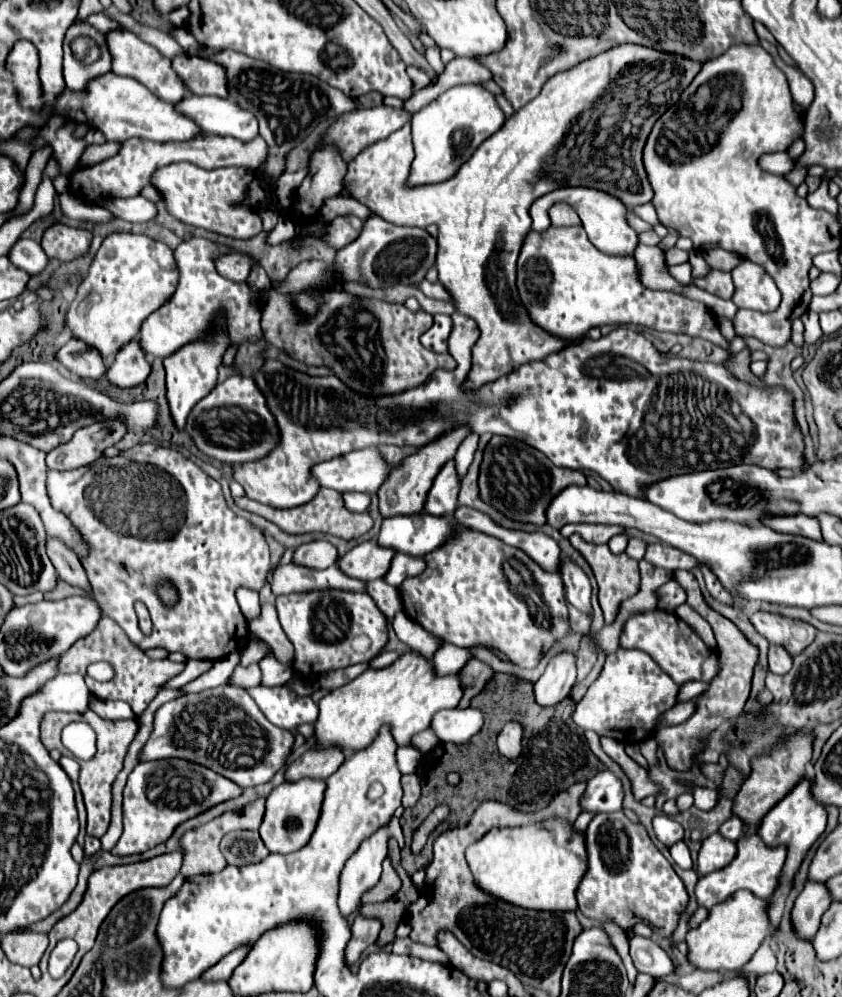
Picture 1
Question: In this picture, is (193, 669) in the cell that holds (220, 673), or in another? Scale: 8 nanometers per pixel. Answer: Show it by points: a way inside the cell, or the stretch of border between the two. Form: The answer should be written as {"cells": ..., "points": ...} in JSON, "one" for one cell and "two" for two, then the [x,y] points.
{"cells":"two","points":[[180,690],[186,683],[210,670],[214,666],[214,662]]}

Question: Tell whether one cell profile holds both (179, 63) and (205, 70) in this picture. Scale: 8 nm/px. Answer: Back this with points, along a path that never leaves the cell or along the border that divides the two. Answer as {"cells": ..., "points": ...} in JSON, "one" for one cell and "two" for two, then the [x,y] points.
{"cells":"one","points":[[190,68]]}

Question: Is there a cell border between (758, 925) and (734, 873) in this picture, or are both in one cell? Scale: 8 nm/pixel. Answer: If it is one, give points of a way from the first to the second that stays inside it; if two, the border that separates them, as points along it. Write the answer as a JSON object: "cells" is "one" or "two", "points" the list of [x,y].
{"cells":"two","points":[[709,910],[731,897],[735,892],[747,891],[753,893],[756,897],[767,900]]}

